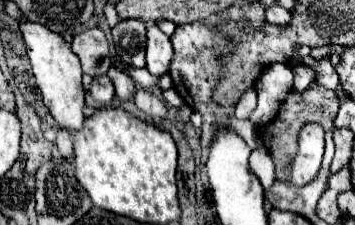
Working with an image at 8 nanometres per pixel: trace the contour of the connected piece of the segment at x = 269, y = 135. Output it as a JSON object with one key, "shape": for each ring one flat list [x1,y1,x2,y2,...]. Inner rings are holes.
{"shape":[[313,80,301,94,292,90,287,98,285,98,285,102,281,104,277,116,269,124,257,128,257,134,259,134,261,142,265,144,265,148,269,150,269,154,271,154,271,158,275,162,275,176,277,176,277,180,279,180,279,170,277,170,279,158,285,158,283,154,289,154,293,158,293,154,297,152,297,132,299,132,301,124,305,124,305,122,317,122,325,130,329,130,333,126,337,110,339,110,339,100,337,100,335,92]]}

